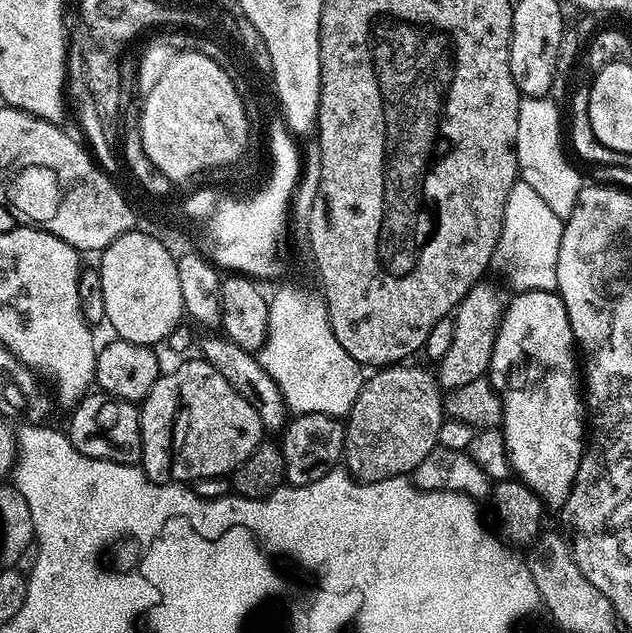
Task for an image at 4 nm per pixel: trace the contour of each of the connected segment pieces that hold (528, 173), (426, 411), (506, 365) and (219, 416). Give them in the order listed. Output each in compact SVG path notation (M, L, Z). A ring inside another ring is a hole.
M524 98L518 110L518 138L516 139L516 167L519 179L524 180L558 214L560 220L568 220L574 214L574 202L586 186L586 180L568 161L566 144L560 141L560 112L557 101L551 98Z
M401 362L381 367L372 377L363 381L361 392L346 416L344 429L343 463L347 471L361 484L382 482L386 478L408 476L415 473L416 468L430 454L430 450L438 447L438 430L446 419L442 389L433 373L424 368L415 368L412 362Z
M524 290L513 296L516 297L509 304L507 301L500 317L486 376L492 381L492 388L499 394L503 406L501 425L511 469L549 509L563 509L586 451L586 404L582 399L578 349L572 338L566 306L555 291Z
M202 358L188 360L177 366L173 372L165 371L154 382L150 394L139 405L140 433L142 434L142 471L153 484L174 484L214 479L235 473L236 467L262 443L266 430L250 402L214 370Z

